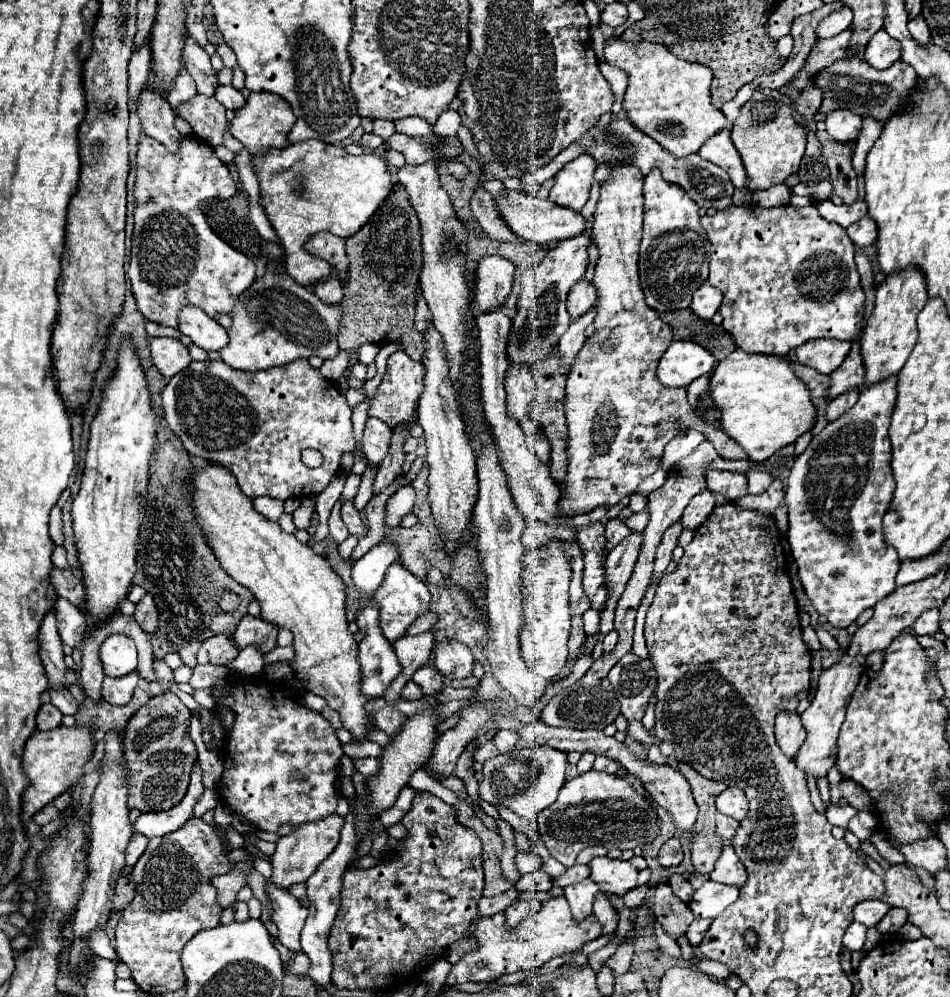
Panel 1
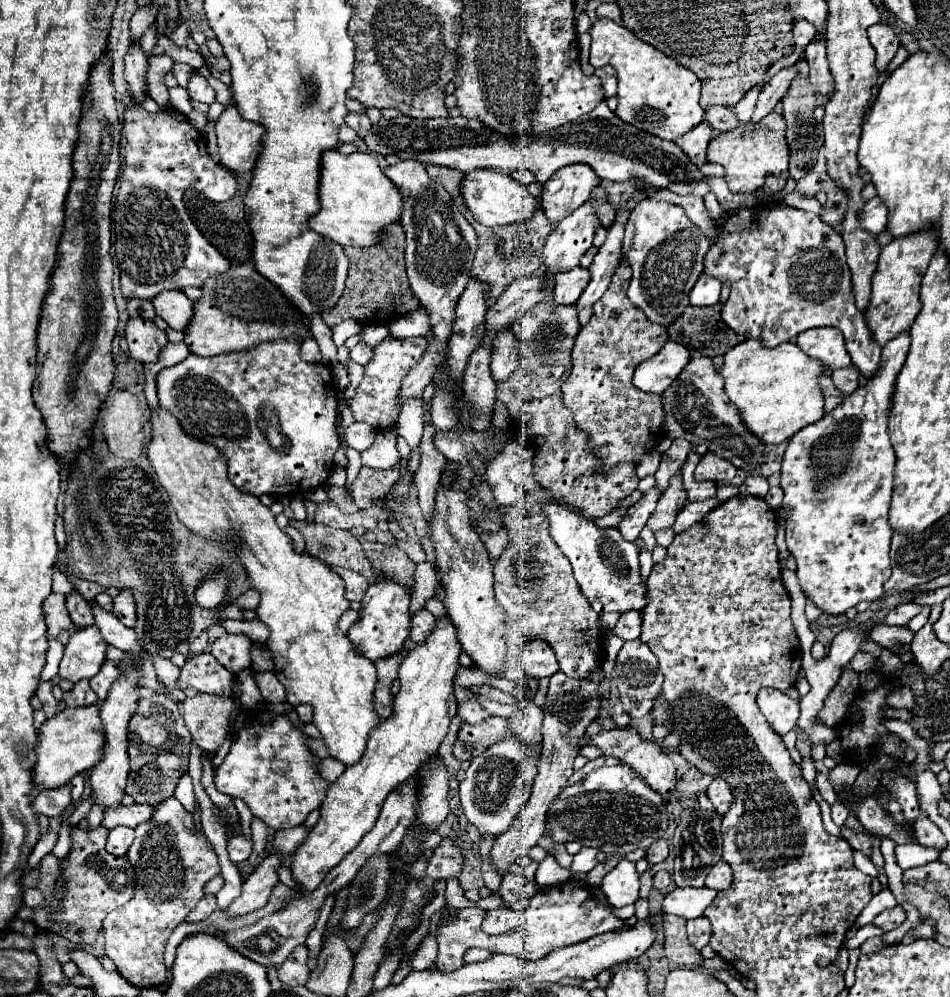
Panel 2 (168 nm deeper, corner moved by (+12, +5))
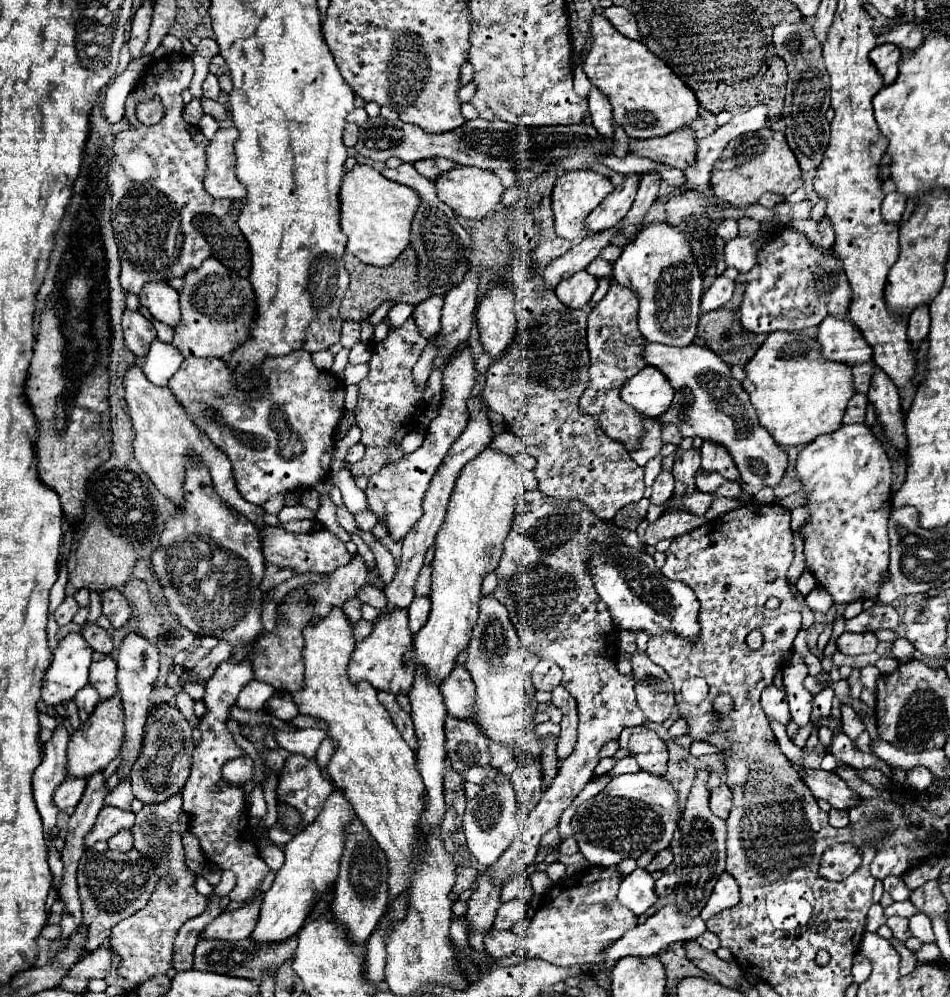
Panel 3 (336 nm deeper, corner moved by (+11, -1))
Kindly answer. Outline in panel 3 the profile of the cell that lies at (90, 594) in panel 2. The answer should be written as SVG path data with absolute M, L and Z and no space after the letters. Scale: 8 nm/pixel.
M92 590L90 592L90 616L88 616L88 620L90 622L96 622L100 614L102 614L102 598L100 598L100 592Z

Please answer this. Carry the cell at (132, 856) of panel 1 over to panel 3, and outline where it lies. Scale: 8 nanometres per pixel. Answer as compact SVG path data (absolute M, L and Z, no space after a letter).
M122 830L116 836L112 836L108 840L108 848L110 850L118 850L118 852L132 850L132 834L130 834L130 830Z

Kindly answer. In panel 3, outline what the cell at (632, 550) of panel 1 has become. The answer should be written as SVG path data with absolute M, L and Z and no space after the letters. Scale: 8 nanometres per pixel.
M660 472L658 478L654 480L654 486L652 486L650 504L652 506L662 506L670 498L672 490L674 490L674 478L672 478L672 474L670 472Z

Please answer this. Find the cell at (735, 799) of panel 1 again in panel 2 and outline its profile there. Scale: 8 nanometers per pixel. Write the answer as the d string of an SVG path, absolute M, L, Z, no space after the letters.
M715 778L711 782L711 786L707 788L707 796L709 796L711 804L715 806L715 810L719 814L725 814L729 810L729 806L731 806L731 800L733 800L731 790L729 790L729 786L727 786L727 782L723 778Z

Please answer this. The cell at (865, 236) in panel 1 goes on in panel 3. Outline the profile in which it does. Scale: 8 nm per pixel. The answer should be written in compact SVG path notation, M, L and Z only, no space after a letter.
M896 192L888 194L882 202L882 218L888 224L898 224L902 218L902 212L906 208L906 202L902 200L902 196L898 196Z

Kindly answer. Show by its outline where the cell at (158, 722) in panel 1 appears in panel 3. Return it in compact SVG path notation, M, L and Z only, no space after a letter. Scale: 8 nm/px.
M160 704L154 708L154 712L150 712L144 730L146 738L142 744L142 752L138 756L138 764L134 764L134 772L130 774L132 792L142 804L160 804L178 794L190 776L194 752L192 728L176 706Z

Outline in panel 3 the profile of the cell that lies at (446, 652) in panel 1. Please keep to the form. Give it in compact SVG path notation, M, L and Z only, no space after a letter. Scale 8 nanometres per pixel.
M414 598L410 608L408 608L408 616L410 616L410 632L416 634L428 620L430 614L430 598Z

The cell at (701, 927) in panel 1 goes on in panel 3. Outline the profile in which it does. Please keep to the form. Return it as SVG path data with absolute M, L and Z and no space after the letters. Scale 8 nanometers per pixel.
M704 932L704 934L700 934L698 938L696 938L696 942L702 946L702 948L706 948L706 950L710 950L710 952L716 952L718 948L720 948L720 944L718 944L718 936L714 936L714 932Z

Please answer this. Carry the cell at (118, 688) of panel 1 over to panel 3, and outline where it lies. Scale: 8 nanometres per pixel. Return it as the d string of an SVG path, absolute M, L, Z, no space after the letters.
M108 656L100 662L92 662L90 684L100 694L100 700L108 700L118 692L116 690L116 662L112 656Z

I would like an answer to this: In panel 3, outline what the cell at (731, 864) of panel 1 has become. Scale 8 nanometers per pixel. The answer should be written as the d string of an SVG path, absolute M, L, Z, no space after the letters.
M724 872L718 878L718 882L716 882L716 886L712 890L712 896L708 900L708 904L702 908L702 918L708 920L710 916L722 912L724 908L730 908L732 904L738 904L738 900L740 900L738 884L736 884L736 880L728 872Z

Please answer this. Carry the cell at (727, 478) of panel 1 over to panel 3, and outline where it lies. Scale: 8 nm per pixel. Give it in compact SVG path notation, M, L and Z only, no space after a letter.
M704 442L700 448L702 454L702 470L706 472L718 472L720 476L728 480L738 480L738 468L732 460L732 456L718 444L708 444Z

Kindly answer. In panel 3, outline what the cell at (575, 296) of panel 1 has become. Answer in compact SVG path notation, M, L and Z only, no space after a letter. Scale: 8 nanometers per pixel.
M582 270L582 272L576 272L574 276L562 280L554 292L556 292L558 300L562 304L566 304L568 308L584 308L588 304L588 300L592 298L596 286L598 286L598 280Z

